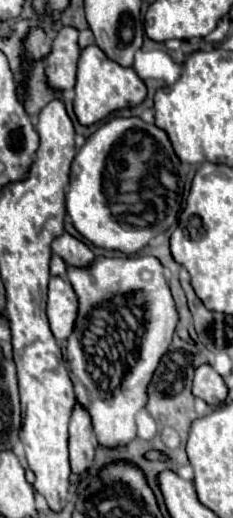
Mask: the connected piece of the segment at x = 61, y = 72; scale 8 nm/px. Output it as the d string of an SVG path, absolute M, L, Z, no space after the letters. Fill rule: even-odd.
M62 27L54 37L52 53L46 57L46 77L54 89L74 87L78 55L78 31L74 27Z

